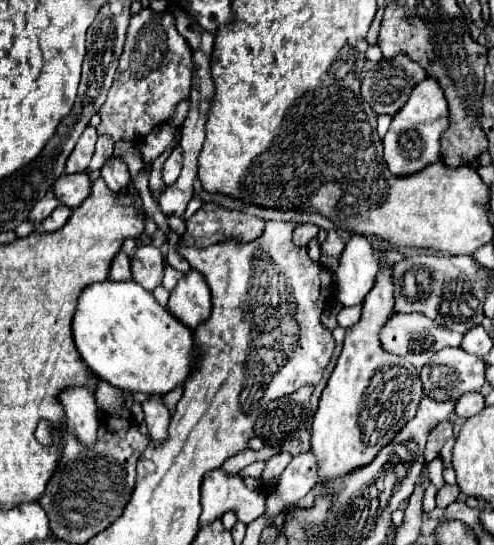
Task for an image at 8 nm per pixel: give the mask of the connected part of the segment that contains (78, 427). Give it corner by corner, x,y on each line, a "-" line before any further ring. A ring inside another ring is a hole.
83,386
63,390
61,402
67,414
67,430
85,446
93,446
101,422
101,408
97,406
93,392

